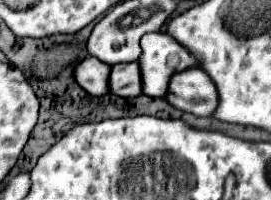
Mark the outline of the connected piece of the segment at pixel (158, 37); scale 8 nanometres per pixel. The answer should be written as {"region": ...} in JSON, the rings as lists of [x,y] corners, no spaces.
{"region":[[[147,33],[141,39],[143,55],[139,57],[139,71],[143,95],[165,97],[171,73],[197,65],[195,57],[167,33]]]}

